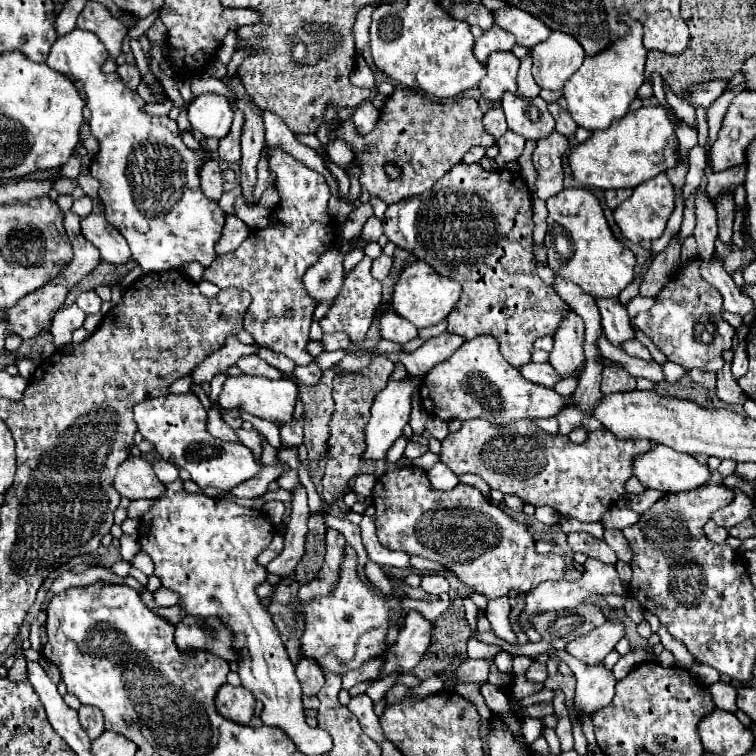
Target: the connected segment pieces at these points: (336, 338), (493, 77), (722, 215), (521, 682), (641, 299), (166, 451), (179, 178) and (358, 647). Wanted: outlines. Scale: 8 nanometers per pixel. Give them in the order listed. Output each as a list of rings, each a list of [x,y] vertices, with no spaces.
[[[338,332],[338,334],[324,334],[324,338],[320,340],[322,348],[326,352],[334,352],[334,350],[346,350],[350,346],[348,342],[348,336],[344,332]]]
[[[496,52],[490,56],[490,64],[486,64],[486,76],[480,80],[480,92],[484,98],[492,102],[500,102],[504,92],[516,94],[516,72],[518,58],[512,52]]]
[[[724,194],[716,204],[718,210],[718,238],[722,242],[730,242],[732,238],[732,222],[734,222],[734,196]]]
[[[514,676],[514,684],[512,684],[514,694],[512,694],[512,698],[510,698],[510,704],[514,704],[516,700],[520,700],[520,698],[524,698],[524,696],[530,696],[530,694],[538,692],[542,686],[544,686],[544,684],[532,684],[532,682],[524,680],[524,676]]]
[[[634,296],[630,302],[628,302],[628,314],[630,314],[630,318],[634,318],[638,312],[644,312],[644,310],[648,310],[650,306],[654,304],[654,298],[646,298],[646,296]]]
[[[194,392],[144,400],[134,406],[134,420],[140,434],[158,450],[158,454],[178,468],[188,470],[202,490],[220,488],[230,492],[234,486],[256,478],[262,470],[262,462],[254,458],[248,446],[240,442],[220,442],[208,434],[206,408]]]
[[[74,28],[70,34],[60,36],[50,54],[46,64],[84,86],[86,106],[90,110],[90,134],[98,138],[100,150],[92,158],[90,174],[100,182],[100,200],[104,204],[106,220],[128,238],[128,246],[132,250],[132,258],[142,268],[144,274],[164,272],[164,270],[178,270],[186,262],[198,262],[202,266],[210,266],[216,258],[216,242],[222,236],[222,228],[226,222],[226,214],[222,208],[208,200],[200,190],[200,168],[208,160],[208,152],[198,148],[190,150],[180,136],[178,124],[170,116],[154,116],[144,112],[144,100],[138,96],[136,90],[130,90],[118,74],[102,72],[104,62],[108,60],[108,50],[96,34],[84,32]]]
[[[346,544],[346,558],[342,562],[340,582],[330,596],[314,598],[312,602],[300,602],[300,612],[306,618],[306,630],[302,636],[302,654],[318,660],[324,670],[344,674],[350,668],[358,668],[372,656],[386,650],[384,638],[388,620],[398,622],[398,602],[404,594],[394,590],[390,598],[384,598],[380,590],[366,588],[356,576],[356,552]]]

